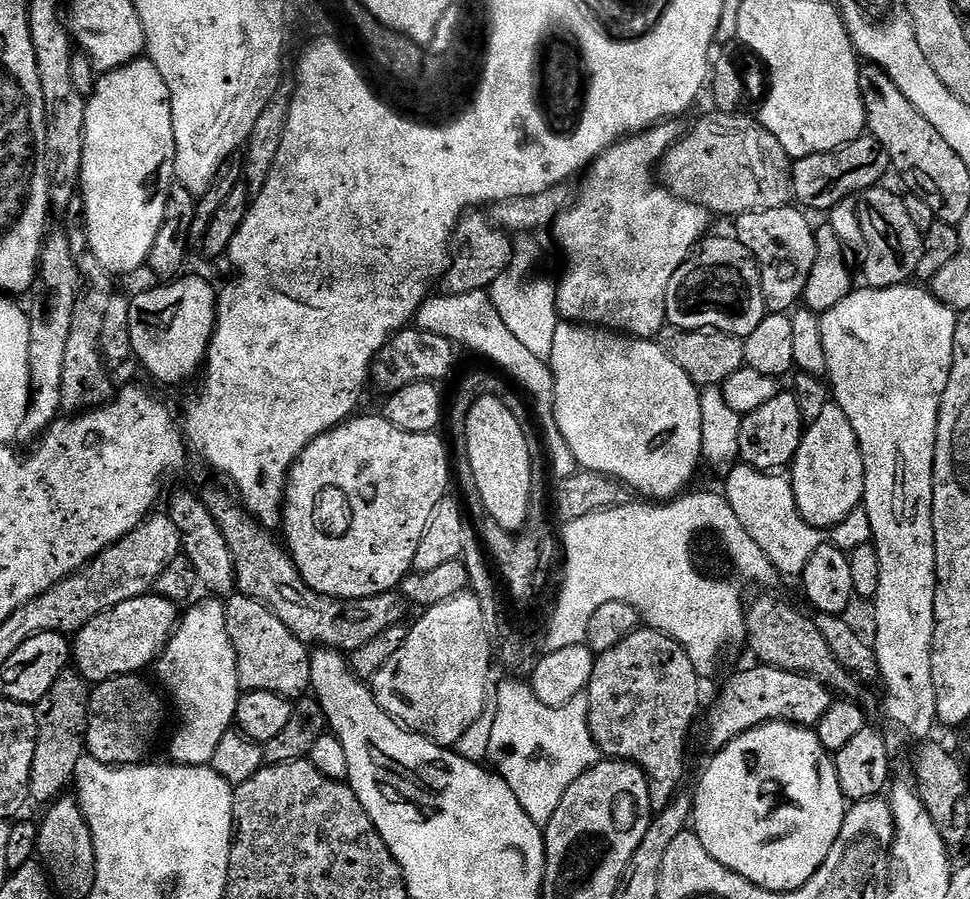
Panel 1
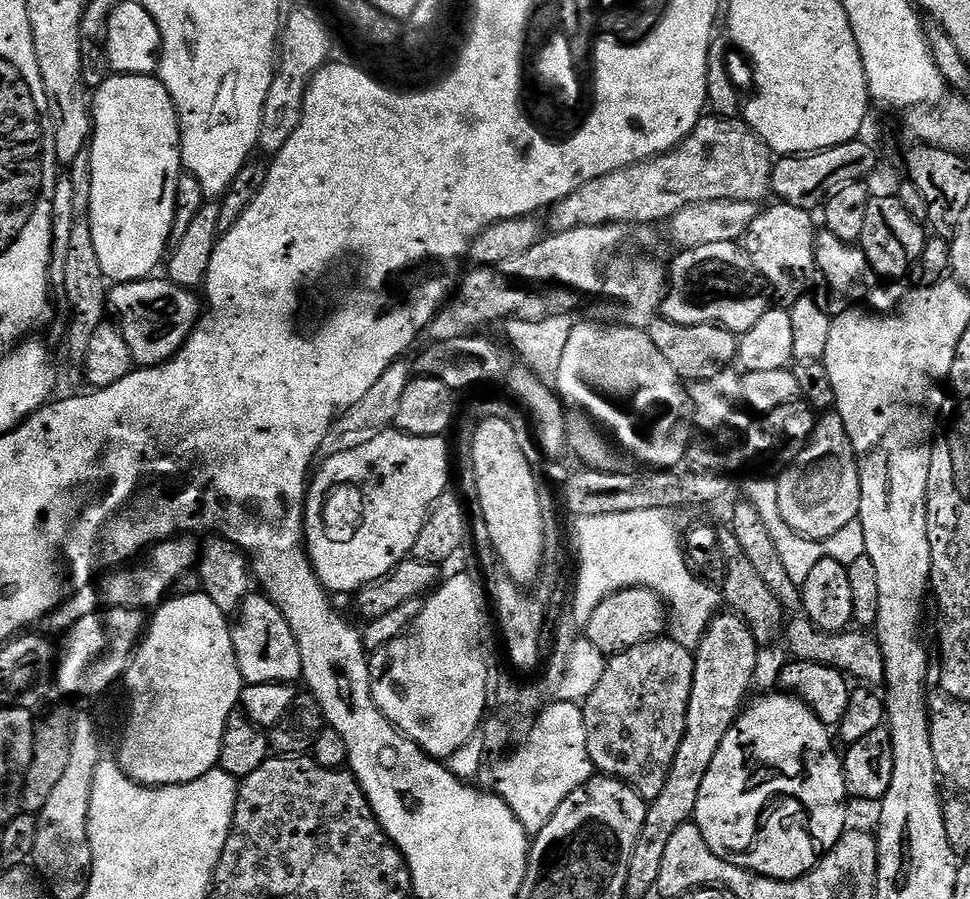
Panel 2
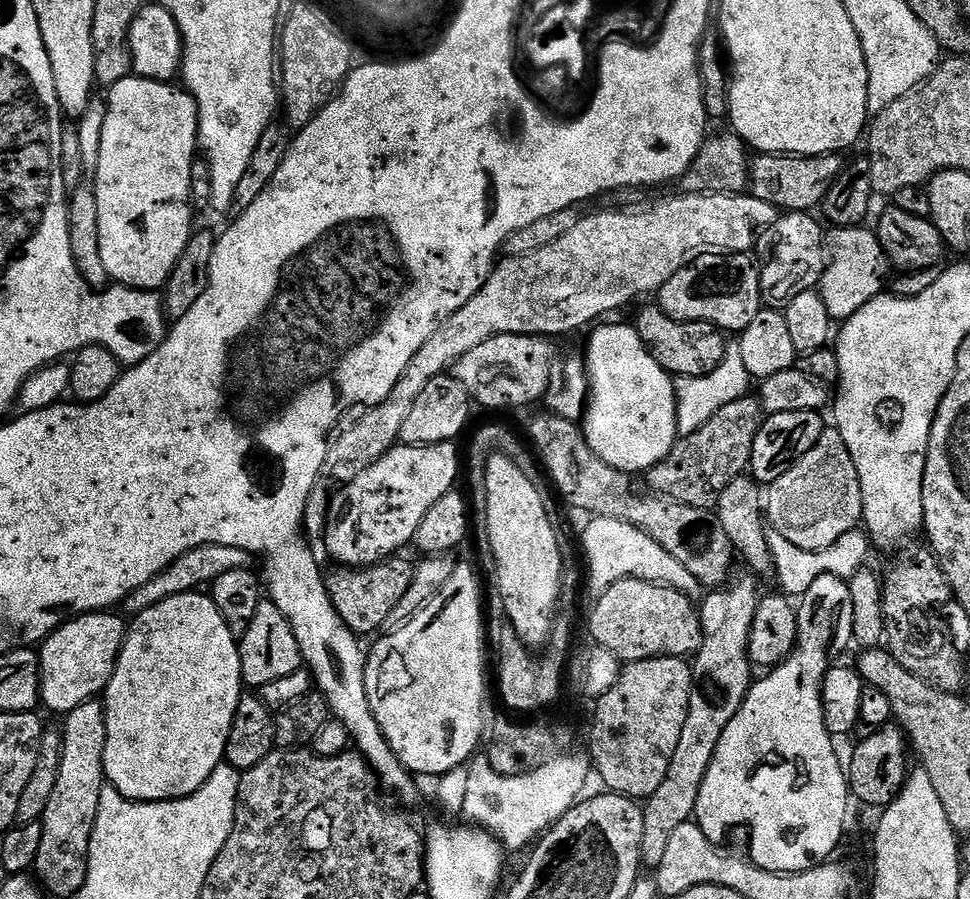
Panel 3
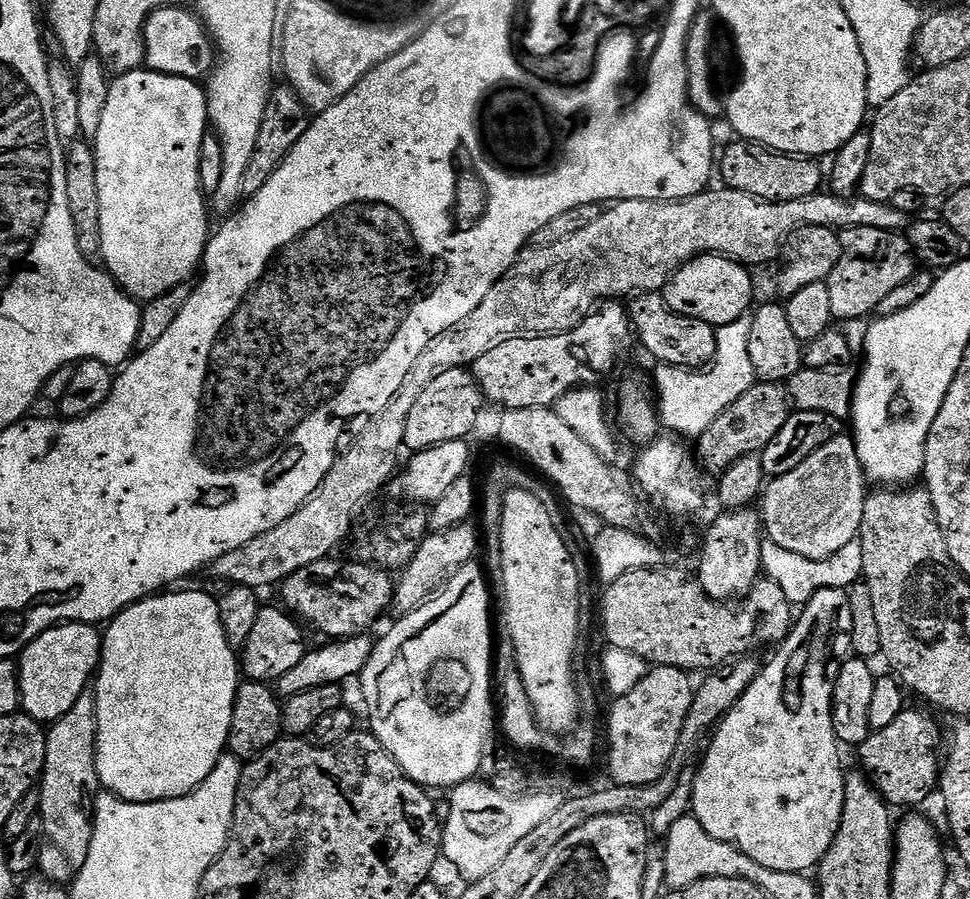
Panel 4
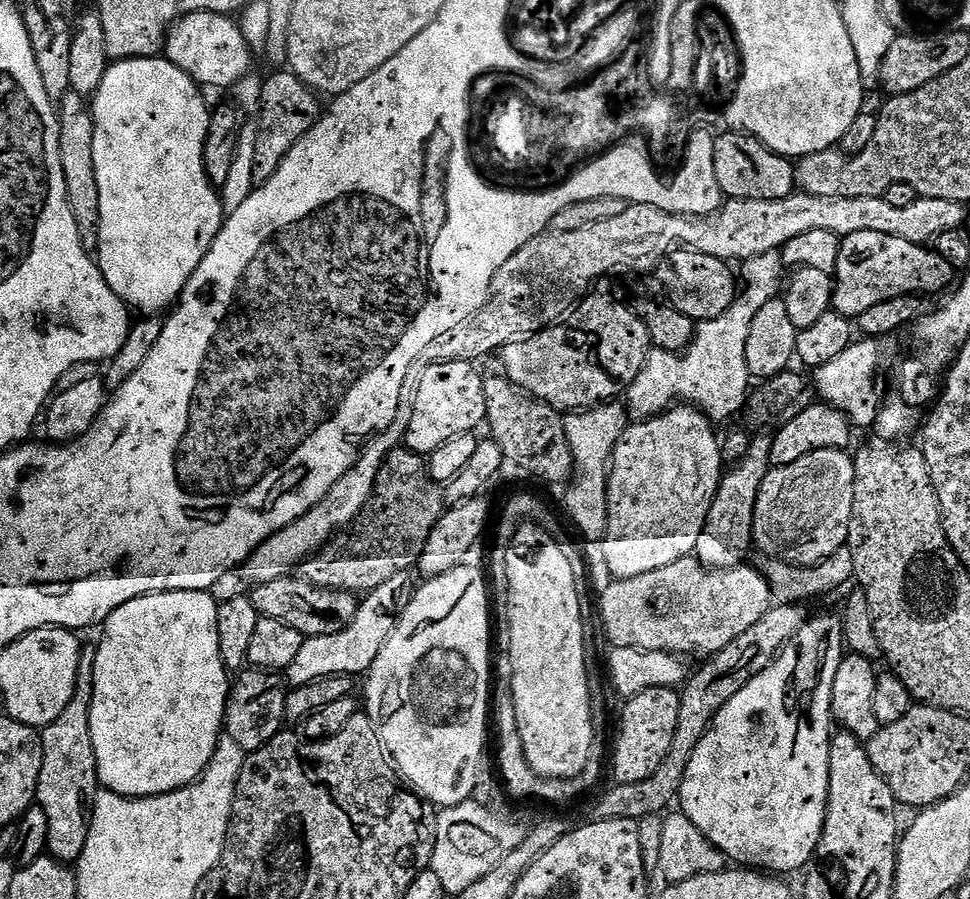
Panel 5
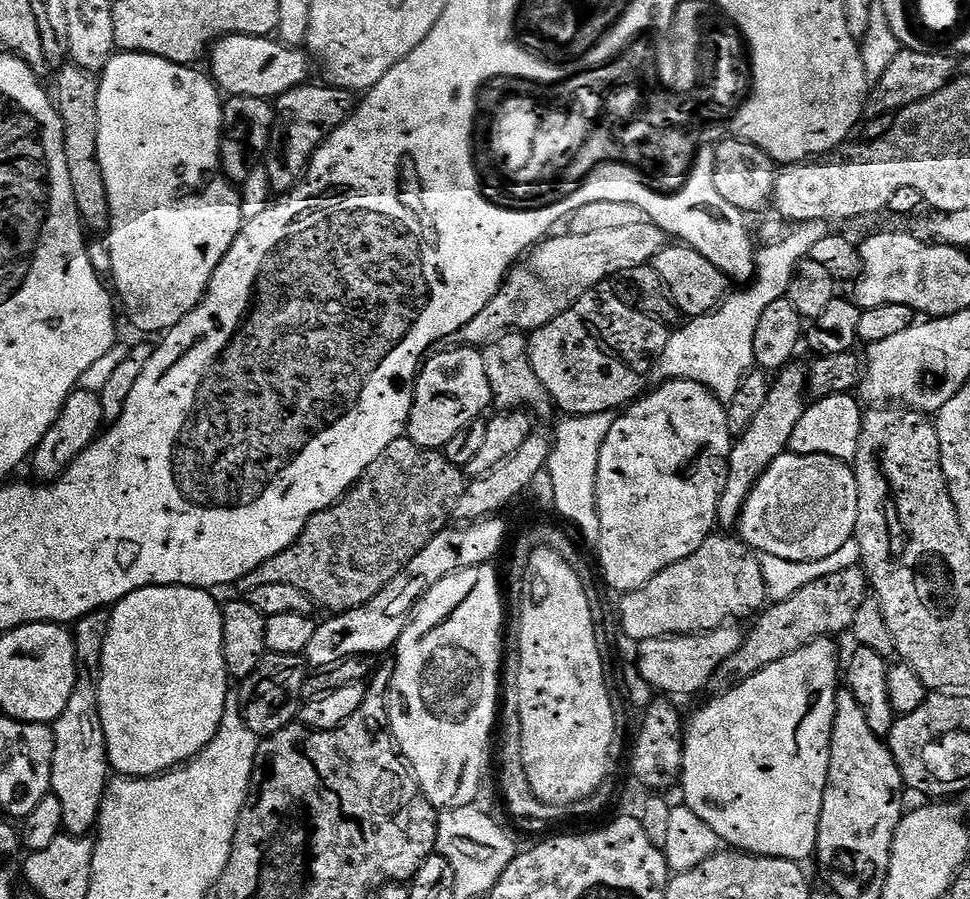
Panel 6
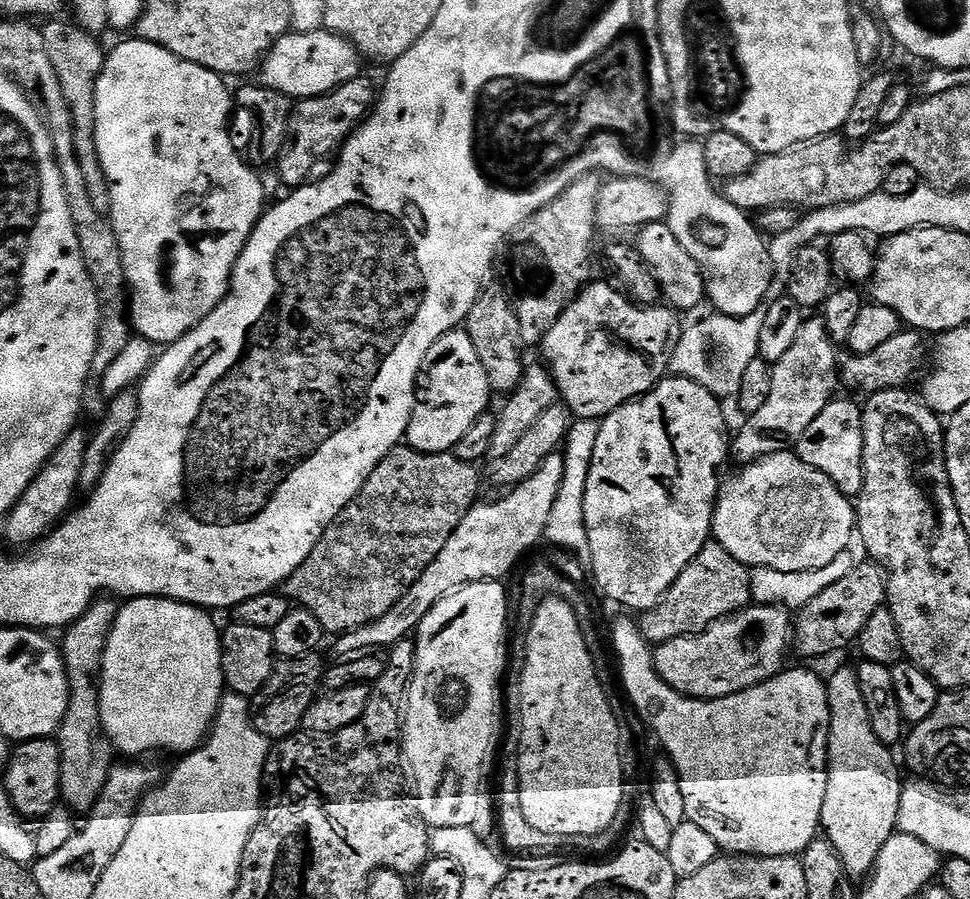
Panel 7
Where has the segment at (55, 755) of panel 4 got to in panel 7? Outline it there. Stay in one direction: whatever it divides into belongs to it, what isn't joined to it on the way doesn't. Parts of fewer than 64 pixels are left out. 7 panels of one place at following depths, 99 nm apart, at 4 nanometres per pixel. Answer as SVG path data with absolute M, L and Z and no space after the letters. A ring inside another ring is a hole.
M97 598L63 633L65 636L64 640L62 639L62 651L69 693L68 709L64 715L64 722L58 729L60 794L63 803L76 814L91 812L92 807L100 800L100 791L110 771L109 741L101 735L98 681L100 669L104 666L104 651L120 610L121 605L115 599Z

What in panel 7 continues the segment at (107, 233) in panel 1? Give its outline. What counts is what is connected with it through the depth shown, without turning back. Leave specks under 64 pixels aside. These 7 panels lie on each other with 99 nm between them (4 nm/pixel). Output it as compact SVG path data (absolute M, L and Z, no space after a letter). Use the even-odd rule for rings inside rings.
M131 38L125 44L117 46L113 52L107 53L104 61L104 69L96 83L96 145L98 146L98 158L102 162L102 170L108 179L110 186L110 202L112 211L110 223L116 231L116 237L120 243L120 253L124 263L124 279L130 289L130 324L135 335L146 339L153 346L167 346L173 344L178 338L182 338L202 318L206 318L224 300L228 293L228 286L232 282L232 271L254 230L254 226L260 221L266 211L264 204L264 184L255 167L245 157L236 153L232 145L232 136L228 133L228 115L234 108L234 96L226 85L225 77L219 72L212 72L208 68L198 66L189 60L183 60L170 50L166 50L157 44L151 44L139 38Z

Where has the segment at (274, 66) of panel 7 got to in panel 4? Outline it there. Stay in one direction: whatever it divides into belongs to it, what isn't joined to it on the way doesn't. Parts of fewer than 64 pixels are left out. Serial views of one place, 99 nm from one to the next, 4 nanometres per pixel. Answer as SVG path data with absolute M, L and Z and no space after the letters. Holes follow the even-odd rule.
M159 8L149 14L144 23L144 63L153 72L199 81L214 67L214 45L203 20L186 8Z

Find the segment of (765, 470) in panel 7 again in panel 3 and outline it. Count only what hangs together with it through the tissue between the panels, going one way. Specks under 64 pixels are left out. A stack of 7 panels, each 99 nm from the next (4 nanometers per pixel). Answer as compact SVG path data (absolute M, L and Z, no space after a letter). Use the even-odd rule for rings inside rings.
M835 426L825 427L814 450L797 460L766 492L766 520L771 531L802 550L817 552L834 546L842 534L857 531L863 518L858 470L854 470L854 458L850 458L850 450L846 450L846 442Z

